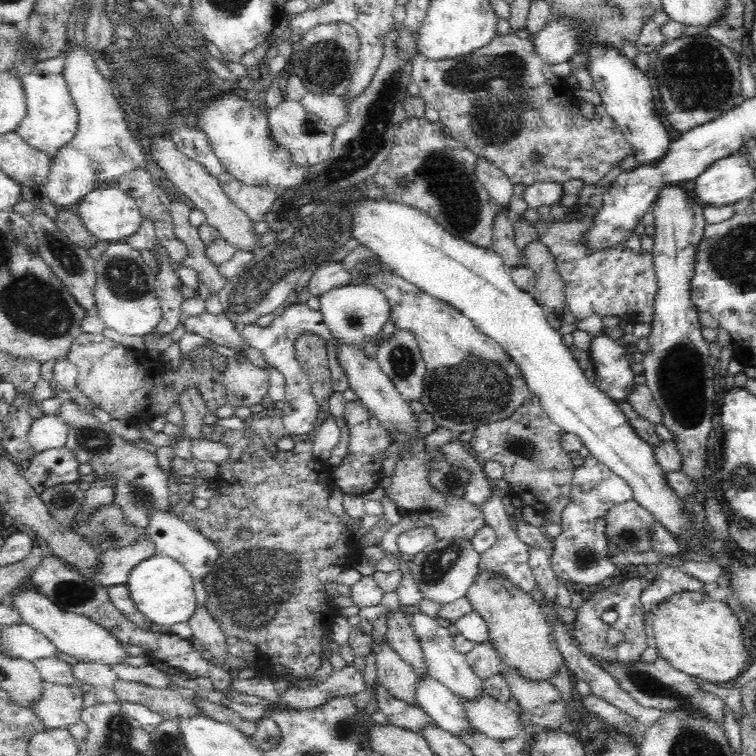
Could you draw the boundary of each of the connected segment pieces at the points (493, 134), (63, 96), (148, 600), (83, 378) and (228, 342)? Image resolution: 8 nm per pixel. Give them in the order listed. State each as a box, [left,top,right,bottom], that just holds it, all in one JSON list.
[[411,32,632,186],[15,68,78,157],[125,553,198,626],[67,332,228,424],[181,311,246,356]]

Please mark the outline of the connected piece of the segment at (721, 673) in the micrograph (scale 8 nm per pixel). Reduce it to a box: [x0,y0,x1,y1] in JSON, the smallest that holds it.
[644,592,750,682]

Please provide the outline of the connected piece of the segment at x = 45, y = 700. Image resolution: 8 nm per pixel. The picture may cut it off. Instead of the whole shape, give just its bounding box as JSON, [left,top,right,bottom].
[30,680,83,728]

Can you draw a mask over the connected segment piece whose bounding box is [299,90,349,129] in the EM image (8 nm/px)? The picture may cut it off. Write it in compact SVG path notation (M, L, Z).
M307 90L299 101L306 111L312 112L334 129L346 122L349 108L345 107L339 96Z

